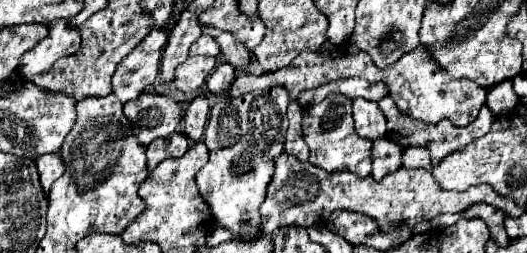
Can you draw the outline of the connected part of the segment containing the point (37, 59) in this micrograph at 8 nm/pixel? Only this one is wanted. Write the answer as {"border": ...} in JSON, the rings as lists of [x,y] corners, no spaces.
{"border":[[[67,20],[49,24],[49,36],[19,58],[17,70],[21,78],[29,80],[37,74],[49,72],[55,60],[75,54],[75,50],[79,50],[79,42],[81,42],[79,32],[69,28]]]}

